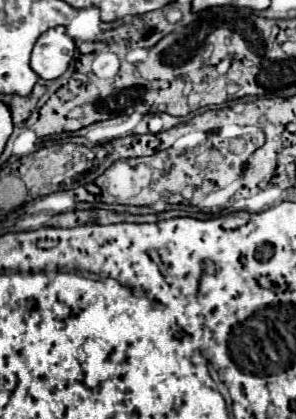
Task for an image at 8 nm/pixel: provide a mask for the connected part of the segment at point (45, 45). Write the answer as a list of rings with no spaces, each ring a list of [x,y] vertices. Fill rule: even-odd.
[[[53,27],[45,31],[31,53],[31,69],[41,79],[57,79],[61,77],[75,53],[75,41],[67,35],[65,27]]]

